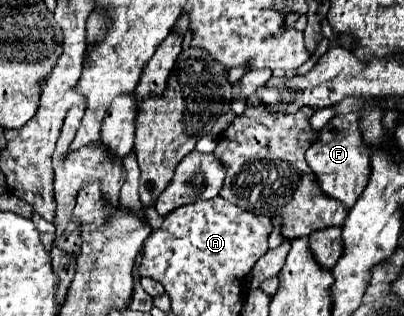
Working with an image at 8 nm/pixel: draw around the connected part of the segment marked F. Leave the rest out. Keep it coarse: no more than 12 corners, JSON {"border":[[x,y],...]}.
{"border":[[335,115],[305,159],[351,209],[371,175],[359,115]]}

